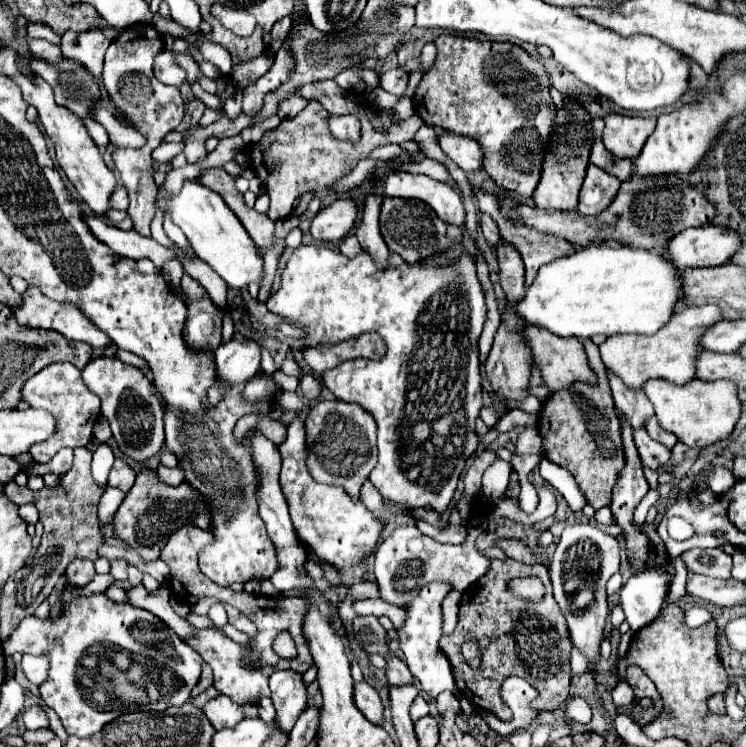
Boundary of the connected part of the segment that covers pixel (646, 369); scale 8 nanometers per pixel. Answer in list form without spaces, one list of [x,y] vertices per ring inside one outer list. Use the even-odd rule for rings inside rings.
[[[695,306],[673,314],[673,318],[653,336],[637,334],[615,334],[609,336],[601,346],[601,358],[605,366],[615,372],[625,386],[641,388],[651,378],[663,378],[675,384],[685,384],[695,378],[695,360],[701,354],[701,336],[705,330],[723,320],[721,308],[717,306]]]

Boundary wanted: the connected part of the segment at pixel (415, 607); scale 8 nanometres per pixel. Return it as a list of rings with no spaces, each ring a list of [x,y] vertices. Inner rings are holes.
[[[431,582],[425,584],[423,590],[419,592],[419,596],[407,606],[407,620],[405,626],[397,630],[397,640],[399,646],[405,654],[405,662],[411,670],[411,674],[421,682],[423,692],[429,698],[437,698],[439,692],[449,690],[453,694],[459,694],[455,680],[453,680],[453,672],[451,672],[451,664],[445,658],[445,654],[439,648],[439,638],[441,638],[441,602],[443,598],[451,592],[453,588],[449,586],[449,582]]]

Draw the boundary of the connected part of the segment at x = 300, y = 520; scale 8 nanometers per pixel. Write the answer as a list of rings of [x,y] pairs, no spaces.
[[[283,392],[279,406],[283,410],[295,412],[293,422],[289,424],[287,440],[281,444],[279,452],[283,458],[281,488],[287,498],[297,536],[307,544],[307,548],[317,558],[333,564],[335,568],[343,568],[347,564],[355,566],[367,560],[369,556],[373,556],[381,540],[385,520],[375,518],[373,512],[367,510],[361,500],[349,498],[349,494],[345,494],[345,490],[341,490],[339,486],[327,486],[327,484],[319,484],[313,480],[305,464],[305,424],[301,420],[303,400],[297,392]]]

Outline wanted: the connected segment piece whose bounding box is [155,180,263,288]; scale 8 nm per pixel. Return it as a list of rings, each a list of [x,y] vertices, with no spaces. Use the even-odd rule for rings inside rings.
[[[185,180],[179,194],[171,198],[155,198],[155,206],[165,214],[171,214],[173,224],[183,230],[195,254],[205,260],[229,284],[229,288],[247,288],[251,282],[261,282],[263,258],[255,252],[253,240],[221,194],[209,190],[199,180]]]

